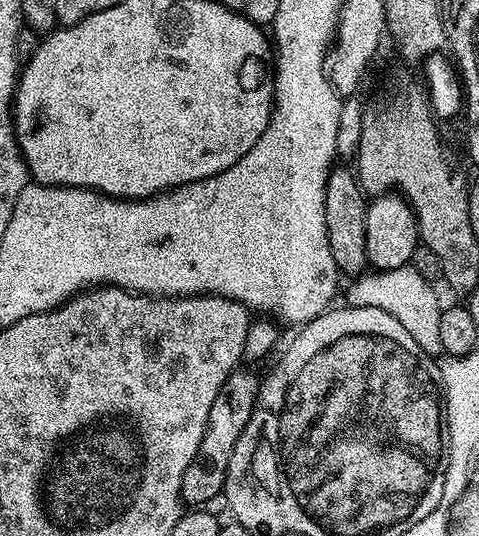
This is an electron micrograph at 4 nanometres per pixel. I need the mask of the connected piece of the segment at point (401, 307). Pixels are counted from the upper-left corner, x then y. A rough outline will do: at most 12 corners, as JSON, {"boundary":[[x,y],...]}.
{"boundary":[[413,265],[377,270],[360,305],[399,320],[430,356],[441,354],[434,283]]}

